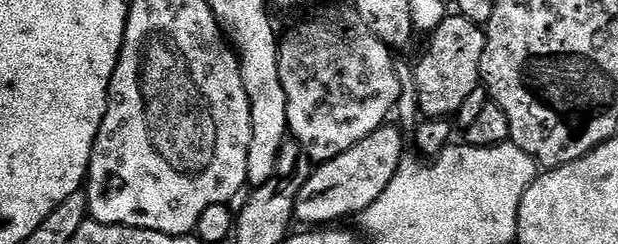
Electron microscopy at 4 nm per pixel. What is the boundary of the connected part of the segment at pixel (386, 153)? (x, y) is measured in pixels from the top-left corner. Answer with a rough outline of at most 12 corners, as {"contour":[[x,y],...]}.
{"contour":[[381,126],[300,188],[307,227],[361,216],[400,168],[402,134]]}

